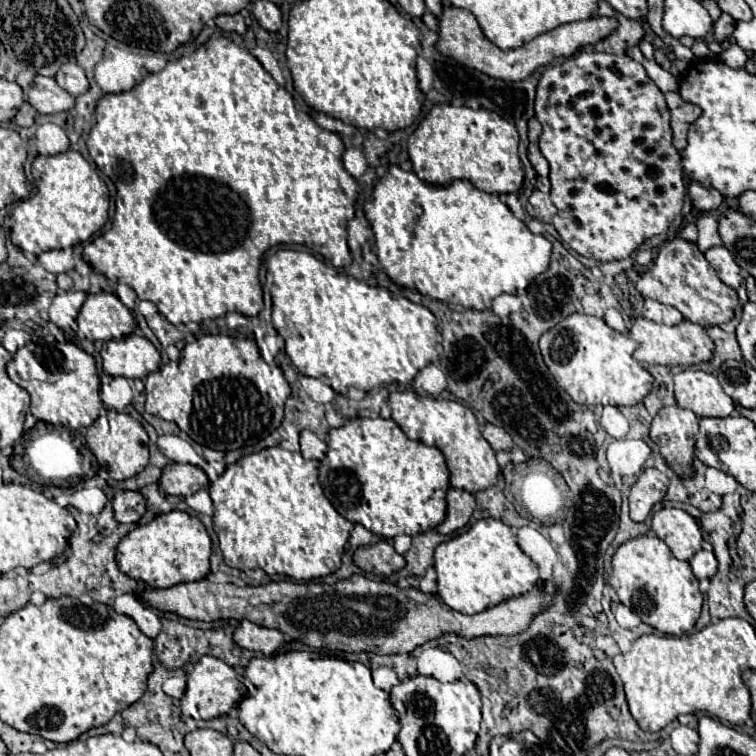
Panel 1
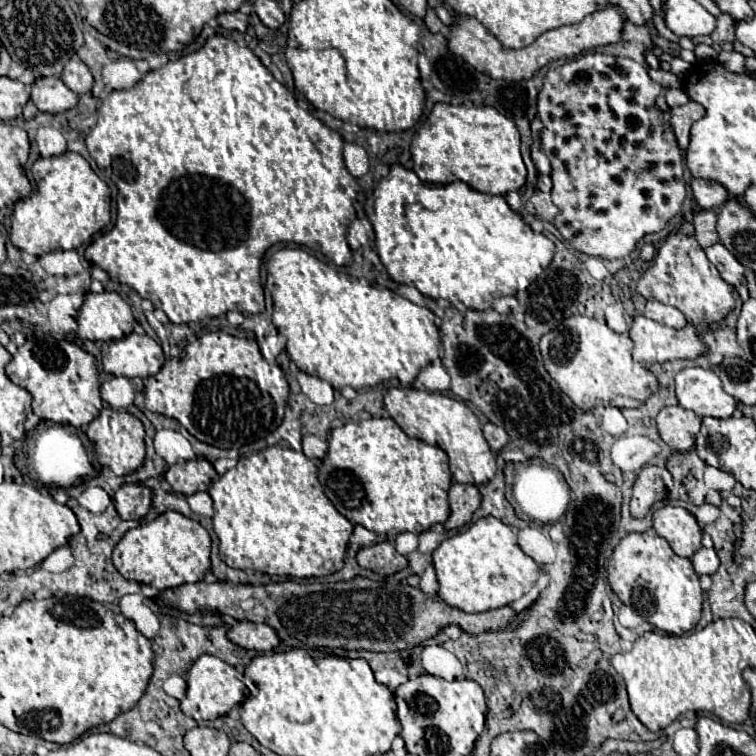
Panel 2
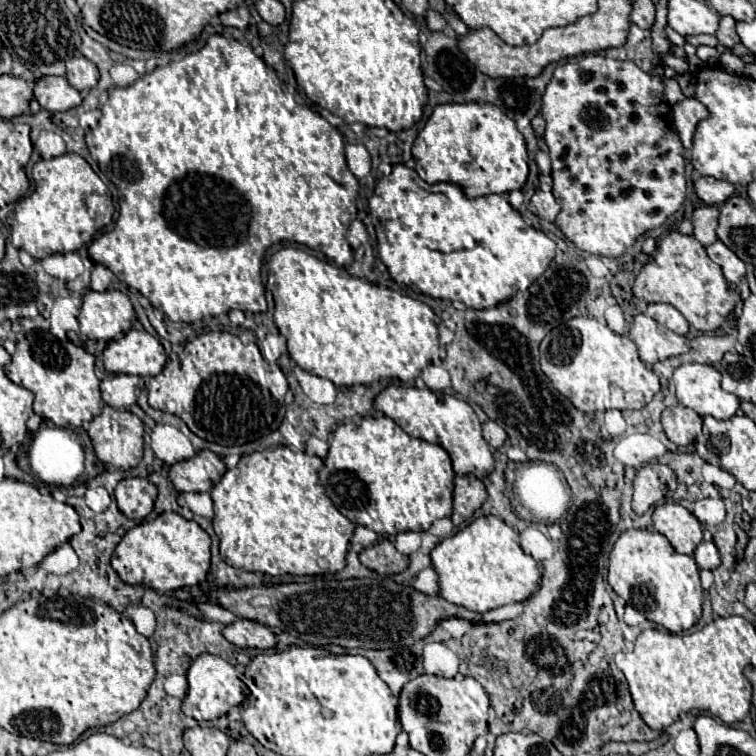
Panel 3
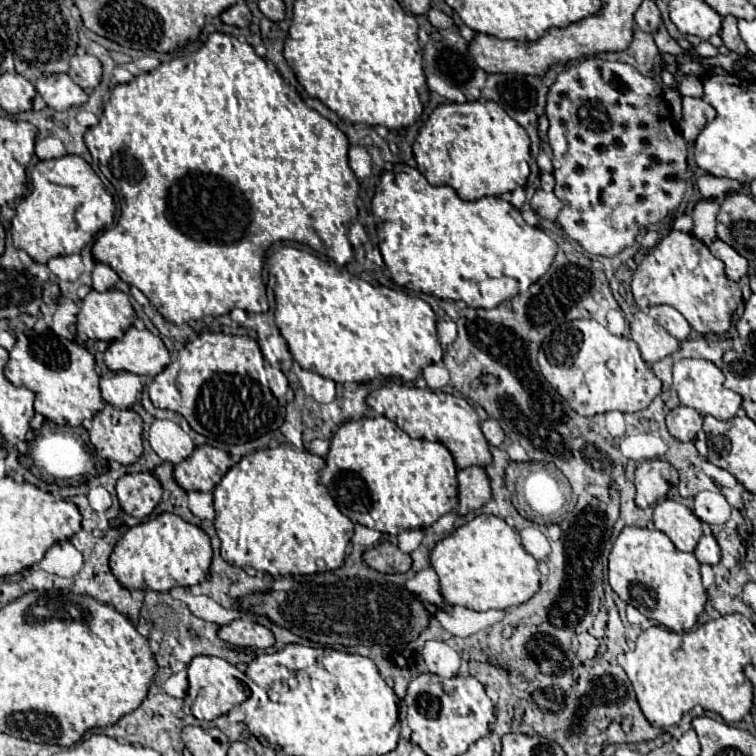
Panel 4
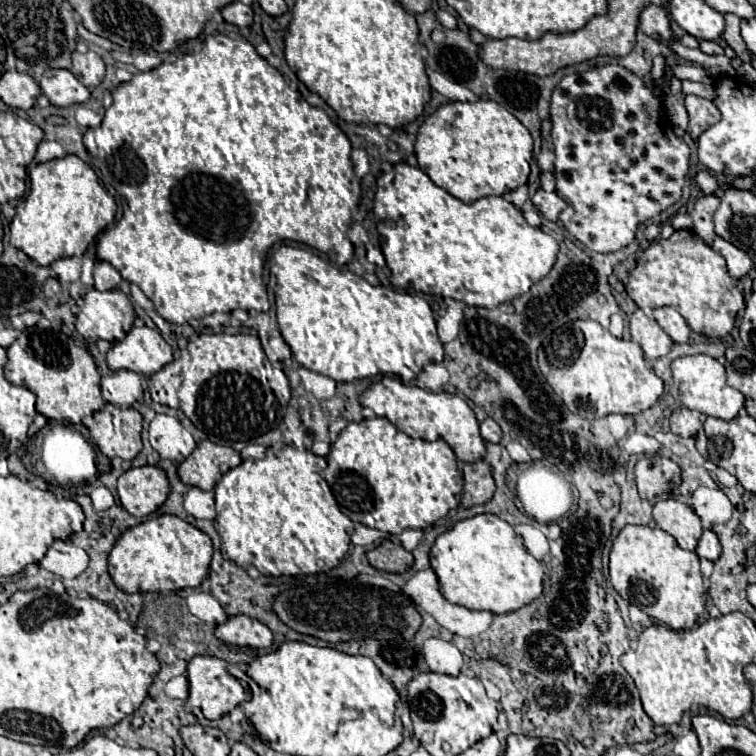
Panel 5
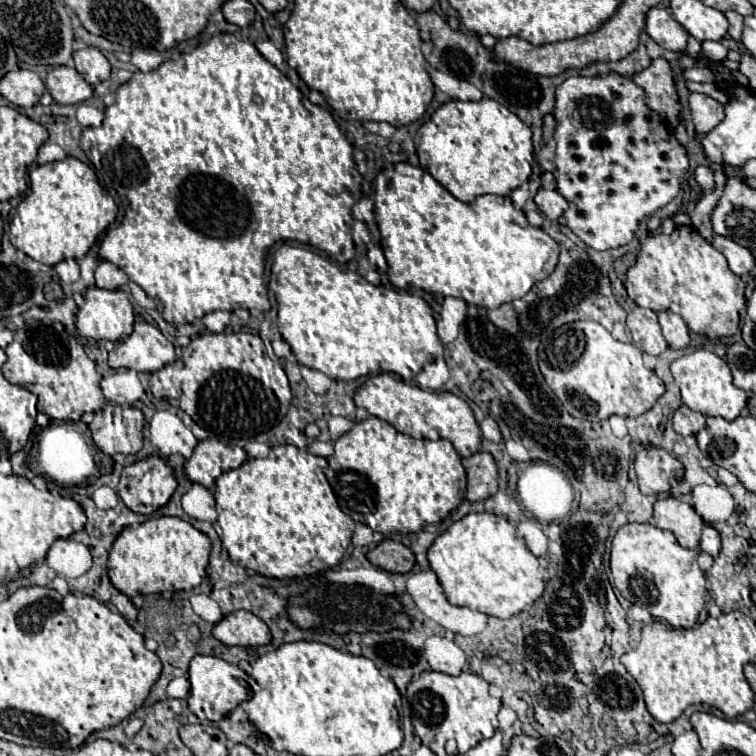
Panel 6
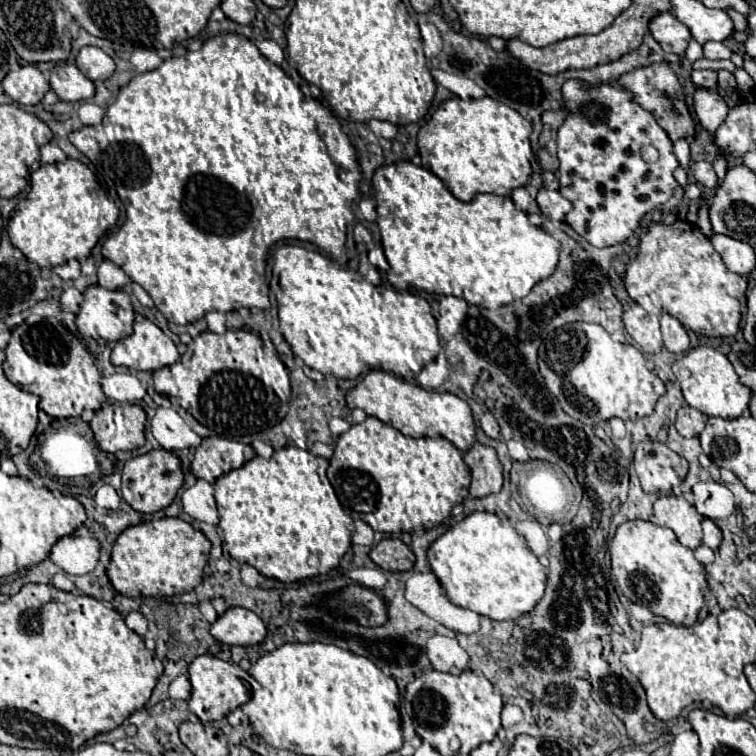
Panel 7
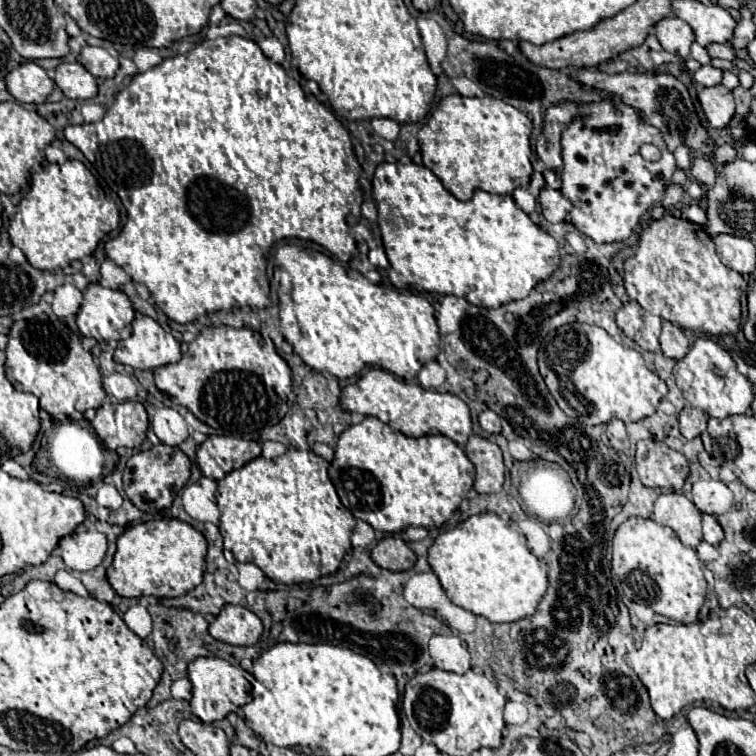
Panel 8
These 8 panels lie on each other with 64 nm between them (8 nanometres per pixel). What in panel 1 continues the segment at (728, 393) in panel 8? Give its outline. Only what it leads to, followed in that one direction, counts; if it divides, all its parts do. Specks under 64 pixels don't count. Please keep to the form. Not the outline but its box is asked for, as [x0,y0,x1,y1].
[674,370,734,418]

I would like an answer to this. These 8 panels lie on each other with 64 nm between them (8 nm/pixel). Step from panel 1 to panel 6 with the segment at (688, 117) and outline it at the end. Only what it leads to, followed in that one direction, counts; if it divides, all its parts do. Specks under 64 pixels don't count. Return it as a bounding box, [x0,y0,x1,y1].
[690,92,724,134]

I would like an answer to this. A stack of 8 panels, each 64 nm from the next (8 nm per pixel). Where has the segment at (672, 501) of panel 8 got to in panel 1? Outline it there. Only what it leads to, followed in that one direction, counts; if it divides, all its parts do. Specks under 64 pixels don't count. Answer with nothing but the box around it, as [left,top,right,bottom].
[652,508,702,560]

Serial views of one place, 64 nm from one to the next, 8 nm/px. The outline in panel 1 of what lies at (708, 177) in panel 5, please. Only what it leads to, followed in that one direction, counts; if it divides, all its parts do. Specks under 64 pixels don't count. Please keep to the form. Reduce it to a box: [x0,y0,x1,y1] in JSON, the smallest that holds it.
[688,182,724,212]

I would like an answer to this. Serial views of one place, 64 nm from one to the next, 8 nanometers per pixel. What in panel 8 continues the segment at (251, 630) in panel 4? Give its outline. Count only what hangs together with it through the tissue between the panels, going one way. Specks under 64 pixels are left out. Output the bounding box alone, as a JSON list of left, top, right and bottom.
[210,604,262,646]

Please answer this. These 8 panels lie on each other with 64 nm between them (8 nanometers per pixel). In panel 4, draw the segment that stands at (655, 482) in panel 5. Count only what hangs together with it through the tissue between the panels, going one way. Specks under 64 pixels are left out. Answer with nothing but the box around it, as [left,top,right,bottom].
[636,460,678,508]

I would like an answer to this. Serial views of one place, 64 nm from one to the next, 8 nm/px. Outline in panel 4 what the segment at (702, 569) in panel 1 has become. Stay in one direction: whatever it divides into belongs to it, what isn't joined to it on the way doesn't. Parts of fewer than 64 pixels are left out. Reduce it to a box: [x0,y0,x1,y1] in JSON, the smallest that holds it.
[694,534,720,566]

